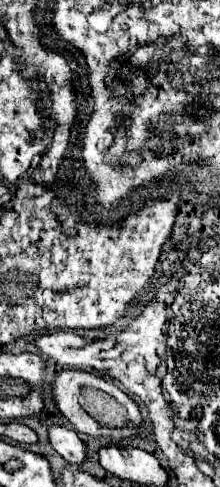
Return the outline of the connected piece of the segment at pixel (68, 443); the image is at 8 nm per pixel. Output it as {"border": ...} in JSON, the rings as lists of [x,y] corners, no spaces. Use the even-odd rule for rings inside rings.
{"border":[[[52,426],[48,430],[48,438],[52,448],[70,464],[84,464],[86,462],[86,454],[88,448],[84,444],[84,440],[80,440],[80,436],[64,426]]]}

